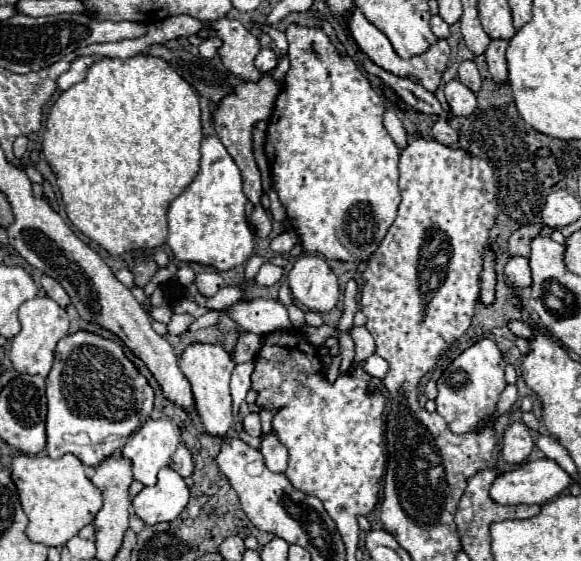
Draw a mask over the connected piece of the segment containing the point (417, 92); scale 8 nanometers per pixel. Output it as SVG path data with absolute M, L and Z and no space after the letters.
M358 51L358 59L362 61L362 67L364 67L370 75L378 75L386 85L390 85L390 87L392 87L410 107L414 107L416 111L426 113L426 115L436 113L436 115L448 117L448 115L442 111L442 107L440 107L438 99L434 97L434 93L426 91L422 85L418 85L418 83L414 83L414 81L410 81L410 79L396 77L396 75L384 71L384 69L380 69L380 67L374 65L362 51Z

